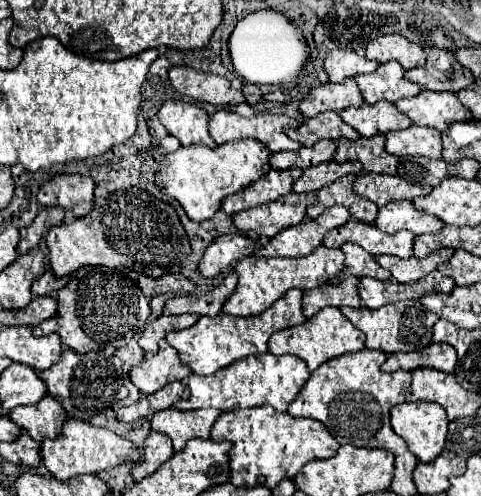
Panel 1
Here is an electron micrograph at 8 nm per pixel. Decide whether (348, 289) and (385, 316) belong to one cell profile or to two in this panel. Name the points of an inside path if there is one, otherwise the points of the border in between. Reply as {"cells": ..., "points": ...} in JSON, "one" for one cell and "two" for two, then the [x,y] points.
{"cells":"two","points":[[340,308],[343,306],[348,306],[357,309],[358,307],[363,306]]}

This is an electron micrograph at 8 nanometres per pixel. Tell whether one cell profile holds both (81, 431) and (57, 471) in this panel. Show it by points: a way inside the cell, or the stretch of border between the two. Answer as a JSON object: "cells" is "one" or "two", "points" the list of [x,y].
{"cells":"one","points":[[78,465]]}

